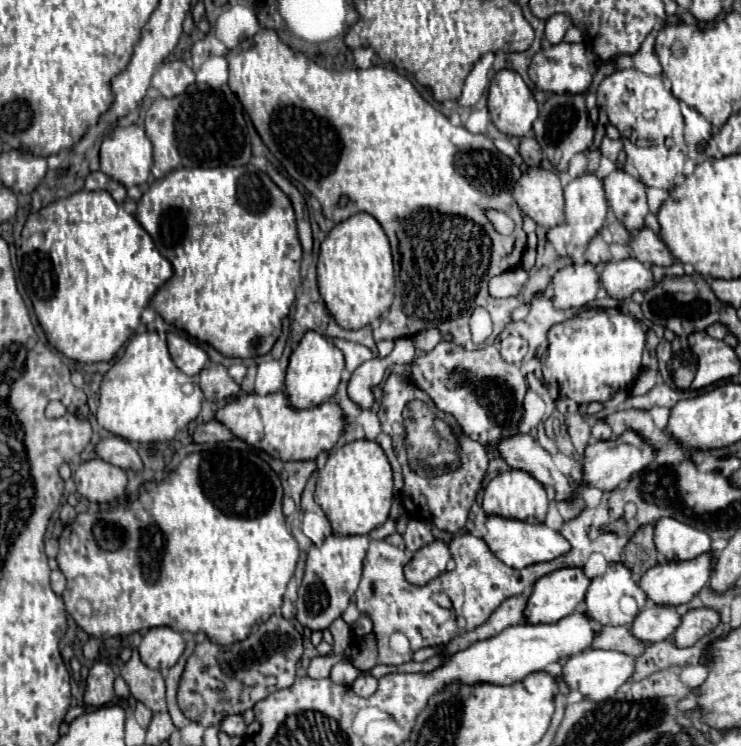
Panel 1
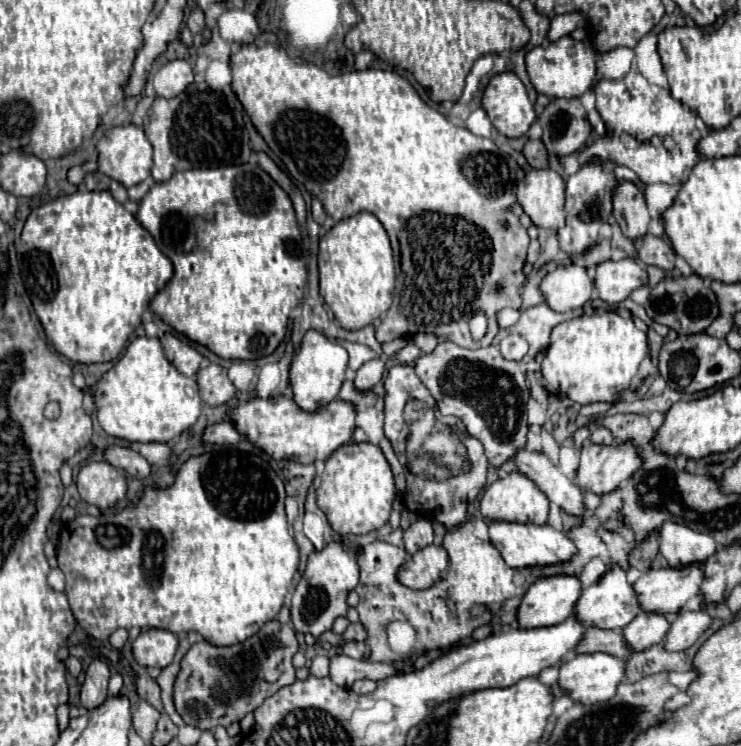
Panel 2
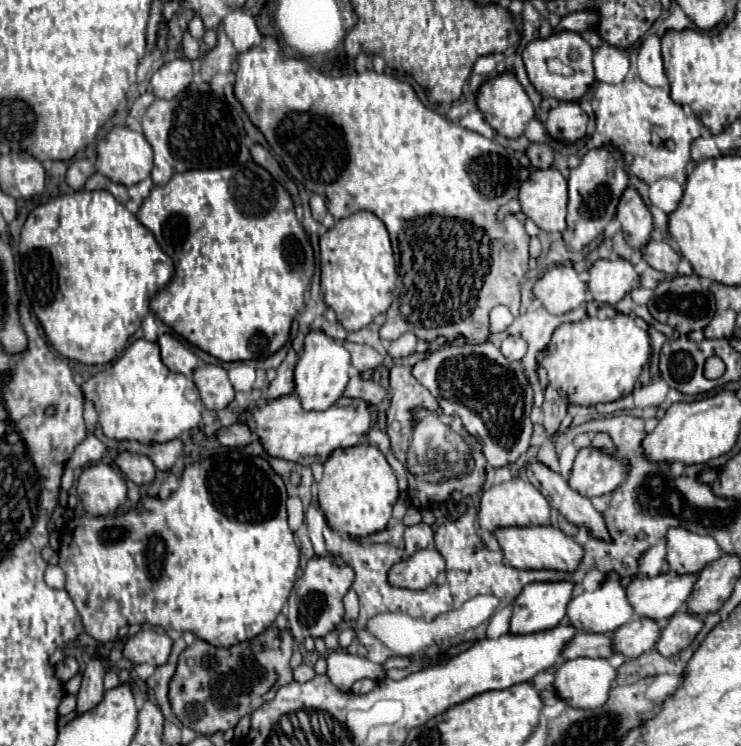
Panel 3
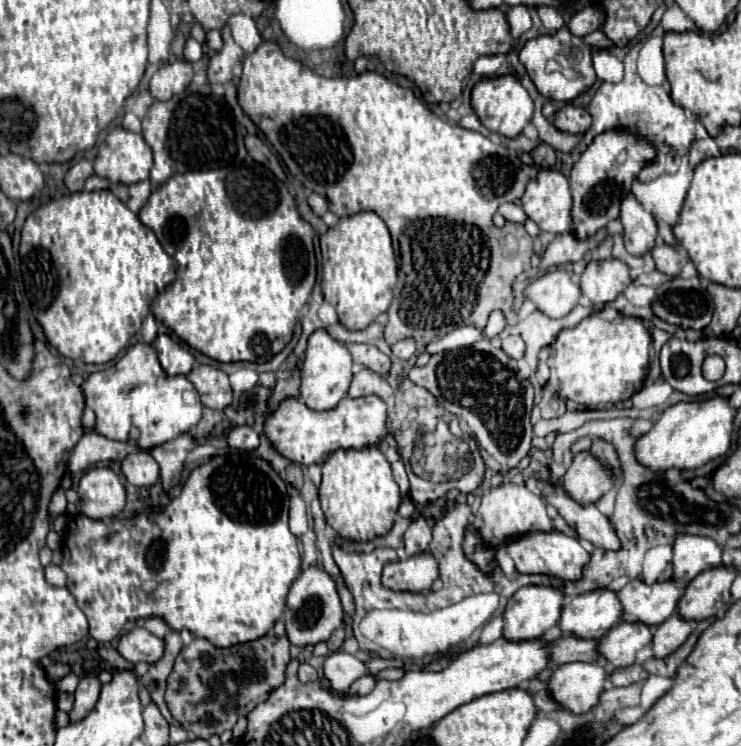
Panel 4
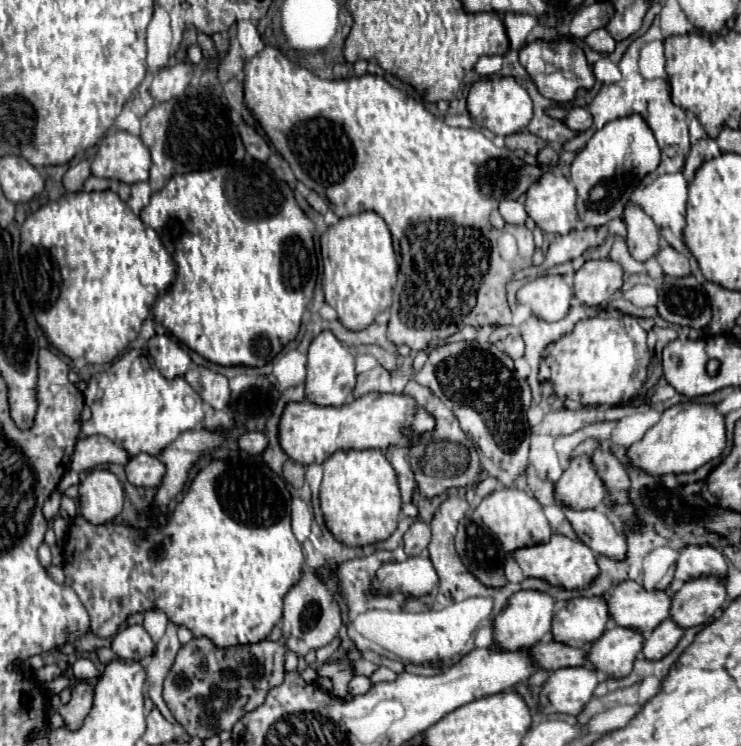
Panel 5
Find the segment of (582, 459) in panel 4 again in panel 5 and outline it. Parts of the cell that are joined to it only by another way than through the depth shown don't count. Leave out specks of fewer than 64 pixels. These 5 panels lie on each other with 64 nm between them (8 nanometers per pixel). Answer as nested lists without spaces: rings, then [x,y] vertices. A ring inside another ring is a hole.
[[[578,456],[570,460],[570,466],[556,482],[554,498],[576,510],[596,508],[606,498],[606,488],[594,472],[588,456]]]

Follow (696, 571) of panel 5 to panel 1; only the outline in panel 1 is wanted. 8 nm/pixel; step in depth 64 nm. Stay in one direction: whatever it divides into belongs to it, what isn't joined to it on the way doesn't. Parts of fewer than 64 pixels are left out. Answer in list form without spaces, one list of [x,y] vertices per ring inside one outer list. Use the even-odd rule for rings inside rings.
[[[660,518],[656,522],[654,542],[666,560],[692,560],[692,556],[700,556],[700,552],[710,552],[712,548],[712,540],[706,532],[674,518]]]

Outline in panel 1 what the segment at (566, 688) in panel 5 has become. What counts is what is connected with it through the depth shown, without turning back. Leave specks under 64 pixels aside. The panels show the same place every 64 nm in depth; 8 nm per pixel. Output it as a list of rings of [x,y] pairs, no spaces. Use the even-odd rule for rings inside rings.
[[[584,650],[578,656],[570,656],[562,666],[562,678],[570,690],[580,690],[586,700],[608,700],[616,694],[616,690],[632,676],[634,658],[614,650]]]

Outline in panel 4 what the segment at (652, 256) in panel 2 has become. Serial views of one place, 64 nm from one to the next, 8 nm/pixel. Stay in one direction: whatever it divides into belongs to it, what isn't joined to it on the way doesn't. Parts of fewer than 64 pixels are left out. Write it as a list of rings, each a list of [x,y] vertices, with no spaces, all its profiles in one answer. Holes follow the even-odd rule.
[[[658,244],[654,250],[652,250],[652,256],[654,256],[654,262],[656,262],[656,268],[660,272],[664,272],[666,276],[678,276],[678,272],[682,270],[686,258],[684,254],[680,254],[676,248],[668,246],[668,244]]]

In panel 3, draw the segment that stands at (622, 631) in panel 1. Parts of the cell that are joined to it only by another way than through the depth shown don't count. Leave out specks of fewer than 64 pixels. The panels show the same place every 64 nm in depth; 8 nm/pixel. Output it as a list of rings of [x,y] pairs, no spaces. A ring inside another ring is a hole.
[[[576,632],[576,640],[572,640],[568,648],[564,648],[562,660],[574,660],[576,656],[610,658],[612,656],[612,634]]]

